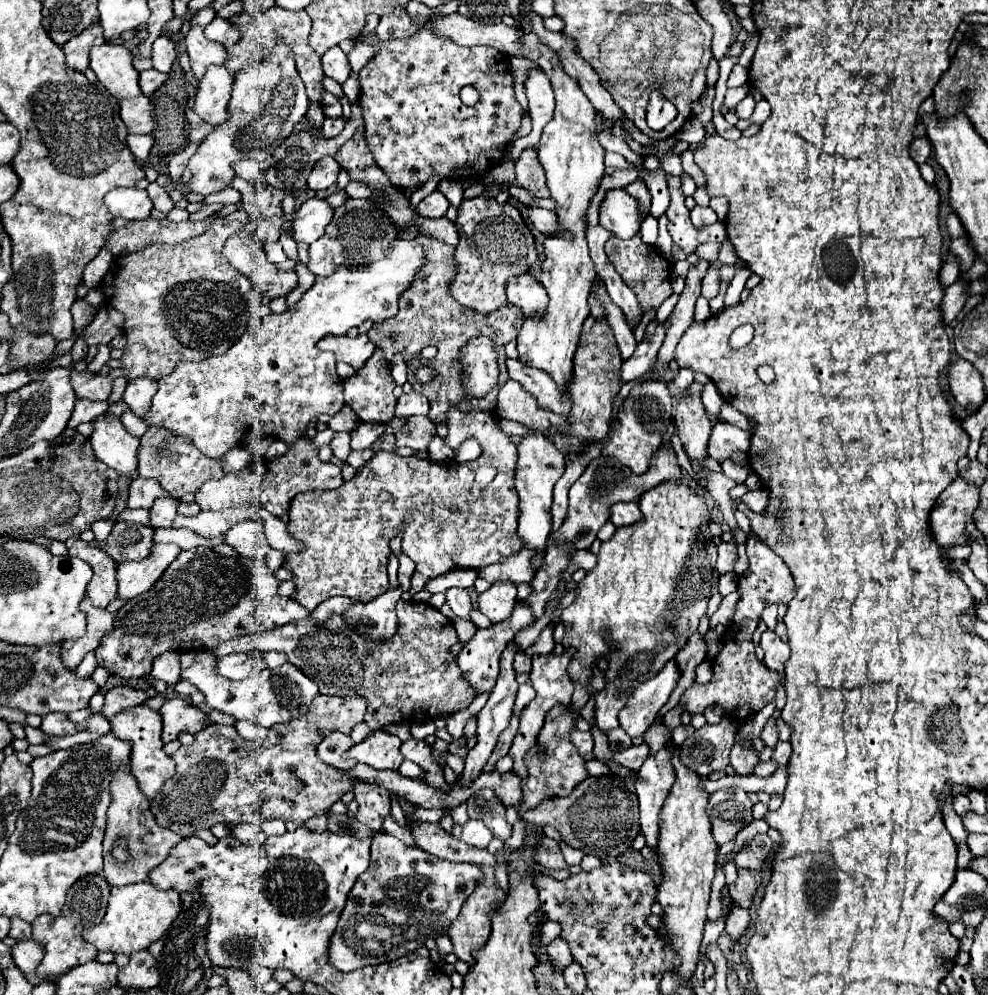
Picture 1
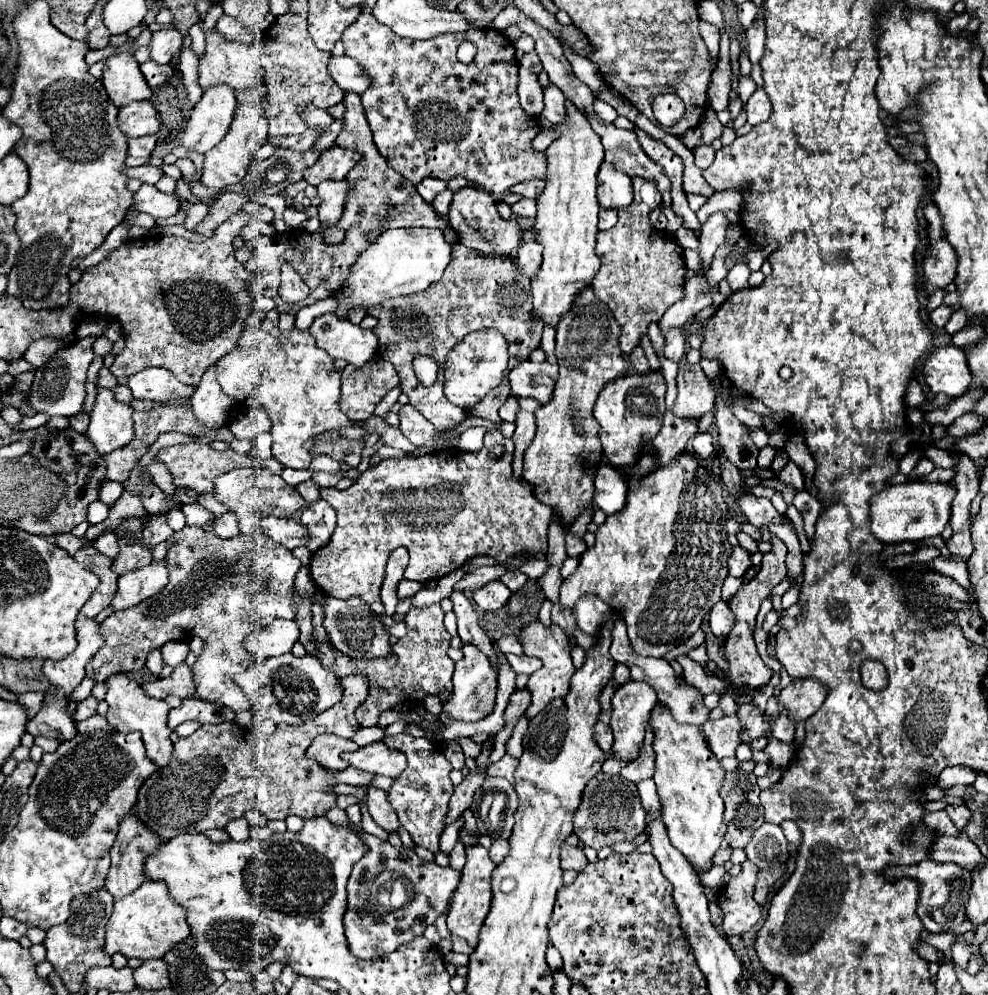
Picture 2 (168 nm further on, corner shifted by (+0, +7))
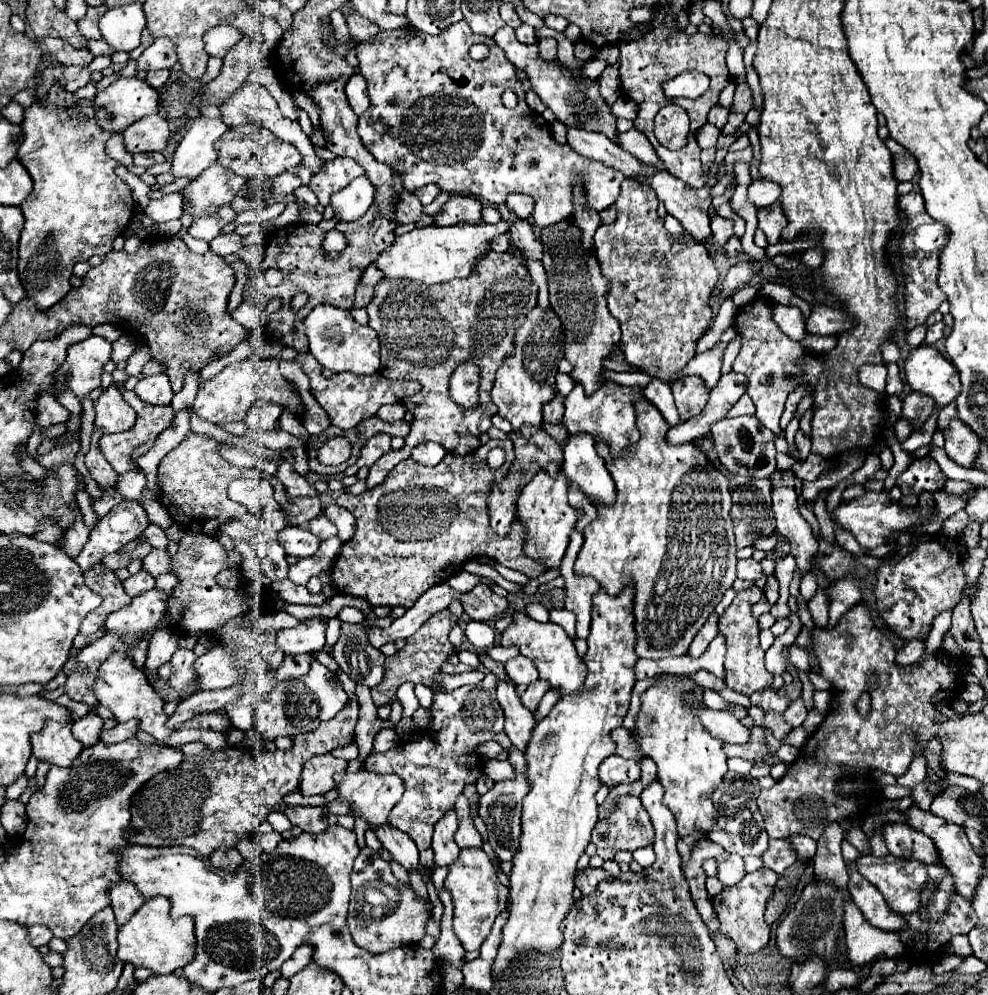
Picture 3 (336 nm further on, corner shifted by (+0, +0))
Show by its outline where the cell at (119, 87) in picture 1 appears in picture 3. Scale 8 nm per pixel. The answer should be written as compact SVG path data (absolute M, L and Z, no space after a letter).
M119 76L105 90L95 94L95 116L101 128L121 132L137 118L157 112L157 90L137 76Z

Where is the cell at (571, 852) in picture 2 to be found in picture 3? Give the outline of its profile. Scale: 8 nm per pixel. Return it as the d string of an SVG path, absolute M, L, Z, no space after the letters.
M587 866L585 870L575 872L575 886L581 890L581 894L591 894L601 880L609 878L609 874L603 868L591 868Z

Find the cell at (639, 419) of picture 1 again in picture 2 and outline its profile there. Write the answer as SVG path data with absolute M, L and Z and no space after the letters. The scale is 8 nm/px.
M651 371L647 375L623 375L609 381L593 407L593 417L599 423L599 441L603 447L603 457L613 467L627 467L639 459L639 447L645 441L651 441L661 425L665 415L665 379L661 373Z

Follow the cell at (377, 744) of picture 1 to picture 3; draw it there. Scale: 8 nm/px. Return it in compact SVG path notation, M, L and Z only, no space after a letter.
M365 768L337 774L335 782L339 794L353 802L353 814L365 816L371 828L387 822L391 808L405 790L403 778L397 774L375 774Z

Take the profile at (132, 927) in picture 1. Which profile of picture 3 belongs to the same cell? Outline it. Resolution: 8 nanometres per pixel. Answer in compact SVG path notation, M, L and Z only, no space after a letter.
M153 896L145 900L145 904L129 918L123 926L119 926L119 950L117 958L121 962L131 962L133 966L151 968L153 974L171 974L177 968L183 968L195 956L195 930L193 918L171 918L169 916L171 902L165 896Z

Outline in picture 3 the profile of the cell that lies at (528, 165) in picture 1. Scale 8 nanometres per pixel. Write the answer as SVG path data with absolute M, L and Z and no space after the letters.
M511 194L509 198L507 198L507 202L505 202L507 206L509 206L509 210L513 212L513 214L517 214L519 218L529 218L531 216L531 212L533 212L533 198L531 196L527 196L527 194Z

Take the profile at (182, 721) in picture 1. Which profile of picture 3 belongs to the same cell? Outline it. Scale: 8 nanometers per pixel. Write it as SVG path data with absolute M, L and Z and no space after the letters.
M203 712L203 714L195 714L195 718L189 718L179 728L211 728L211 730L227 732L229 726L231 722L225 712Z

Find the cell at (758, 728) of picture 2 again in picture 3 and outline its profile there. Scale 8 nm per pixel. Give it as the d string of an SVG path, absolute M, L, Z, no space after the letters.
M773 688L769 690L761 690L761 692L755 692L751 696L751 704L759 706L765 714L767 712L775 712L775 714L783 714L785 708L789 706L789 700L787 698L779 698L777 692Z

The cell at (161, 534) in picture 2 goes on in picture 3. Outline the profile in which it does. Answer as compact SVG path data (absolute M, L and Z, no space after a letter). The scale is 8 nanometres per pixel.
M153 548L151 554L147 554L147 558L143 558L143 570L147 570L151 576L159 576L163 572L171 572L171 566L169 566L169 554L167 550L159 550L159 548Z

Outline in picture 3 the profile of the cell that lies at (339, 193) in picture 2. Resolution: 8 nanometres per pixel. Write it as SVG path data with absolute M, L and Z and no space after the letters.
M365 176L351 180L343 190L331 196L335 218L341 222L351 222L361 218L367 212L367 208L373 204L373 192L375 188Z

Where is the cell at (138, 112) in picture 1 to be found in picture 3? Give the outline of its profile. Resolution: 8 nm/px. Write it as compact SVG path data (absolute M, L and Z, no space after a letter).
M149 114L133 122L131 126L127 126L121 132L121 136L125 140L127 152L131 154L151 152L151 150L161 152L169 140L169 126L167 126L167 120L163 120L161 116Z

